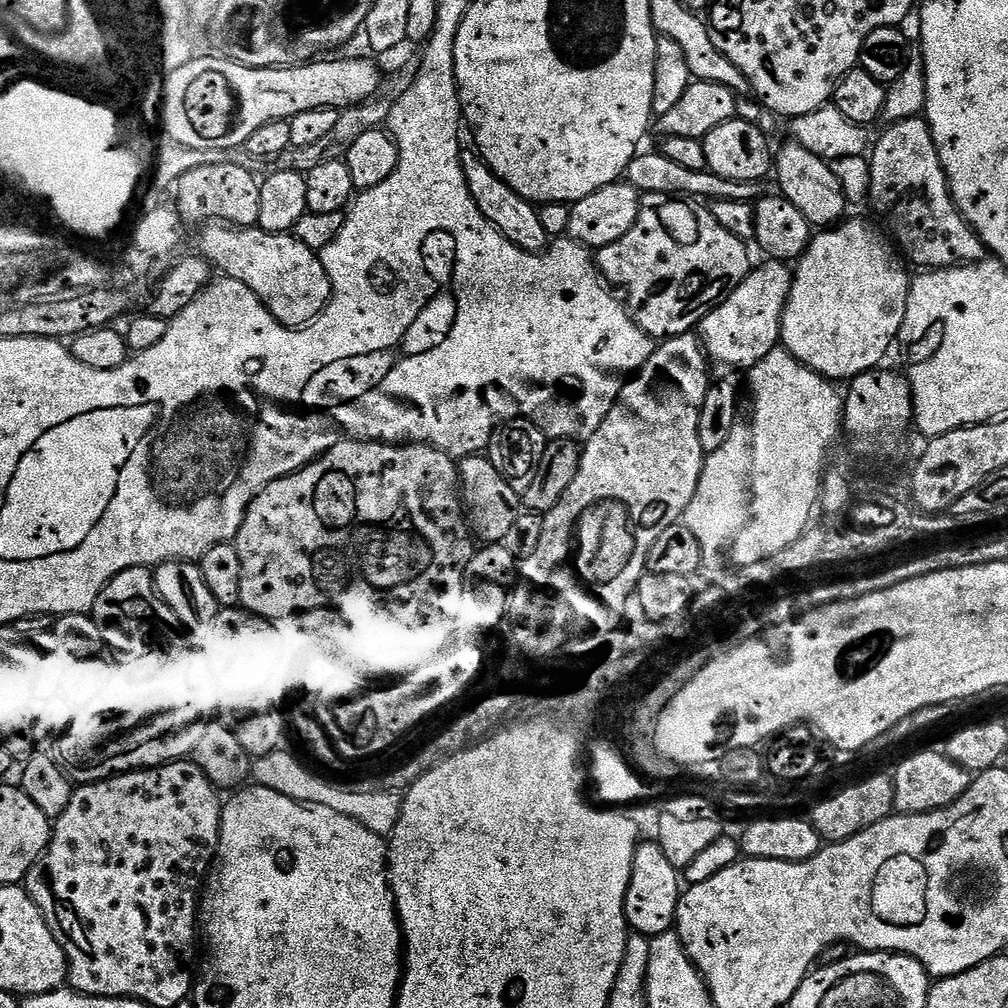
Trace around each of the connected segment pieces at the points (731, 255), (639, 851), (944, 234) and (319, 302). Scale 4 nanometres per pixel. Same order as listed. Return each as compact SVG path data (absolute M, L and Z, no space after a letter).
M647 194L641 199L640 213L634 226L630 226L618 242L610 242L610 246L595 253L600 275L613 289L623 293L628 311L647 336L667 338L689 335L702 323L706 314L710 314L710 310L717 308L748 277L749 245L722 227L711 210L699 208L696 204L699 203L688 198Z
M655 839L646 840L637 843L636 846L630 886L624 899L624 913L633 933L651 938L663 932L673 931L682 895L682 876L678 869L670 866L662 846L657 844Z
M912 116L909 120L889 123L887 127L870 152L872 165L868 168L868 196L872 199L873 210L884 219L885 226L892 231L891 239L902 253L903 259L908 262L913 260L920 270L955 268L963 263L974 264L977 260L985 259L986 249L980 235L956 209L927 119Z
M212 222L201 228L204 229L200 232L199 255L219 271L221 268L227 279L250 286L280 324L302 328L324 313L332 296L332 283L318 253L310 250L310 246L302 246L295 235L264 232L259 226L229 226L224 222Z

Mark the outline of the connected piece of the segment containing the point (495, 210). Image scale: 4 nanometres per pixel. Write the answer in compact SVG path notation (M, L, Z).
M464 150L460 154L460 165L462 174L466 174L466 186L482 214L504 237L510 242L514 242L527 252L543 252L549 247L550 237L542 227L542 218L540 217L540 208L533 204L531 199L523 192L512 192L490 170L490 166L475 150Z

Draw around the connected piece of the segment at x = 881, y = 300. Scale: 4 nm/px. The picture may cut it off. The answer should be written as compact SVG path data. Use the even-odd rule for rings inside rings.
M848 218L817 231L803 256L795 261L790 298L784 303L782 314L782 347L795 360L827 380L852 380L863 372L871 373L879 369L888 347L895 342L900 328L905 327L904 315L912 280L904 269L905 261L898 255L897 249L885 240L866 221Z

